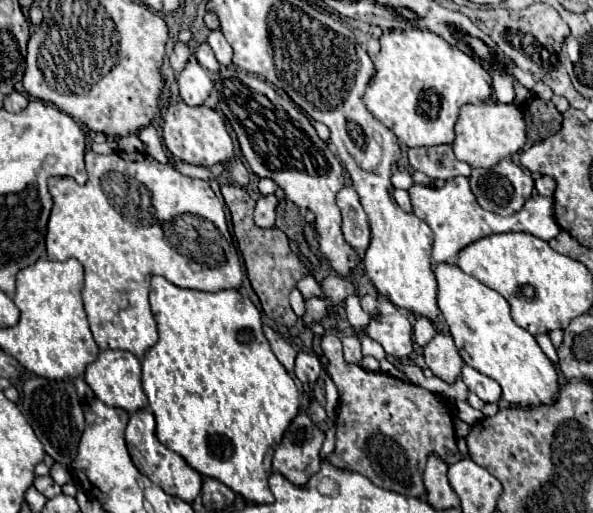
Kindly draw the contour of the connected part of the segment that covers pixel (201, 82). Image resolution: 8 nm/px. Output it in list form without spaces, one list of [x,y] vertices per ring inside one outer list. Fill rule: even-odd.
[[[194,57],[186,63],[186,67],[178,73],[180,97],[188,105],[202,105],[212,91],[210,71],[204,69]]]

